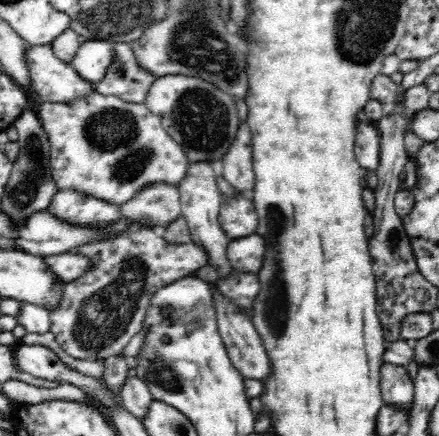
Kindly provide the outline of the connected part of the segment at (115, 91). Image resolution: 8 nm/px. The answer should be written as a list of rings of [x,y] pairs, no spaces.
[[[128,42],[114,43],[114,62],[106,73],[106,77],[96,83],[96,91],[103,96],[116,96],[124,102],[145,103],[152,82],[156,80],[138,66]]]

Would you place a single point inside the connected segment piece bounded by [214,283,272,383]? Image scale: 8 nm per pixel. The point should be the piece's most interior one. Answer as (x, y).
(245, 348)

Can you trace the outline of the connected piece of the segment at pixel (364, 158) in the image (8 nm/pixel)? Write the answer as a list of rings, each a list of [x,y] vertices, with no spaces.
[[[359,121],[356,126],[356,157],[359,165],[369,172],[376,173],[380,166],[380,136],[379,132],[371,124],[365,124]]]

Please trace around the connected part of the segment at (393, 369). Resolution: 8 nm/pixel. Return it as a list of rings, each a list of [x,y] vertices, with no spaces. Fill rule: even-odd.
[[[383,364],[380,380],[383,404],[403,410],[408,420],[414,402],[414,385],[408,371],[403,366]]]

